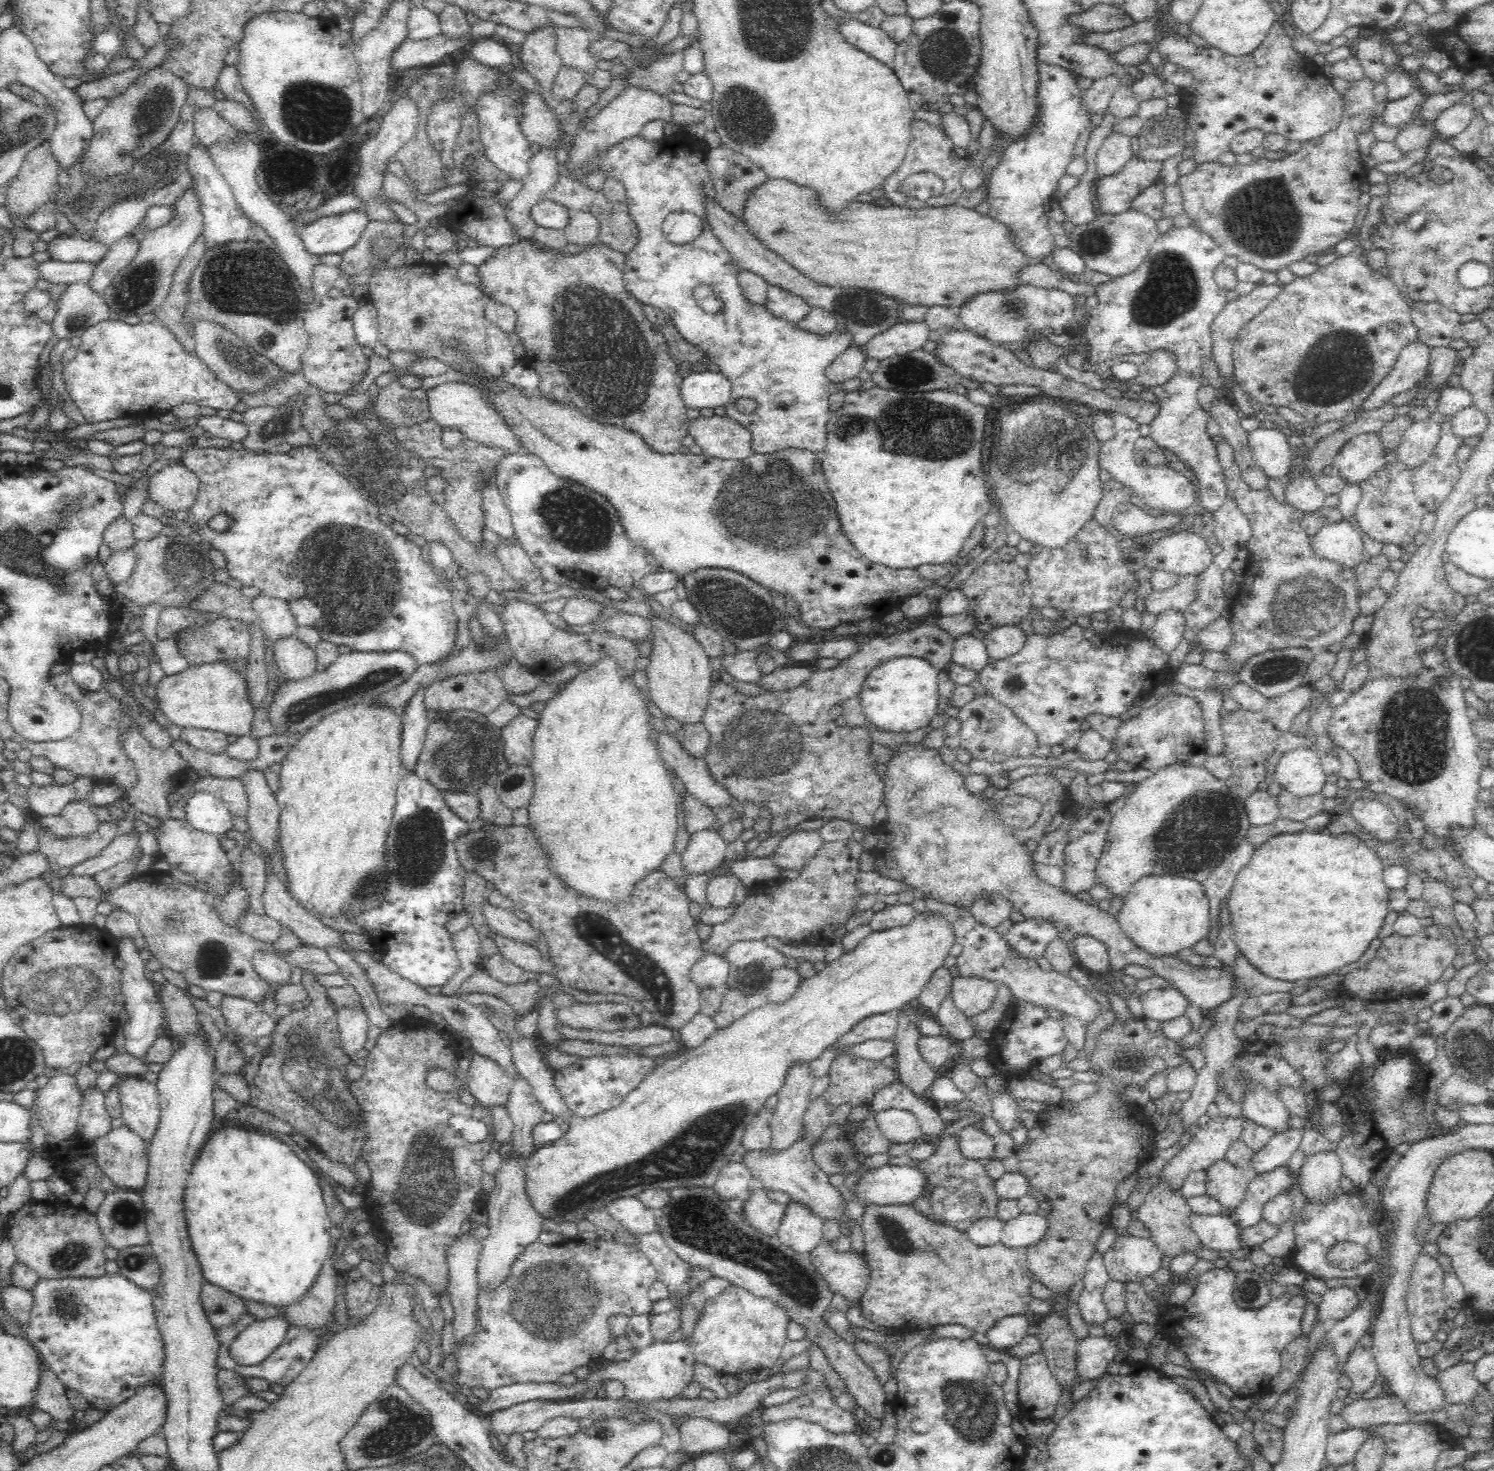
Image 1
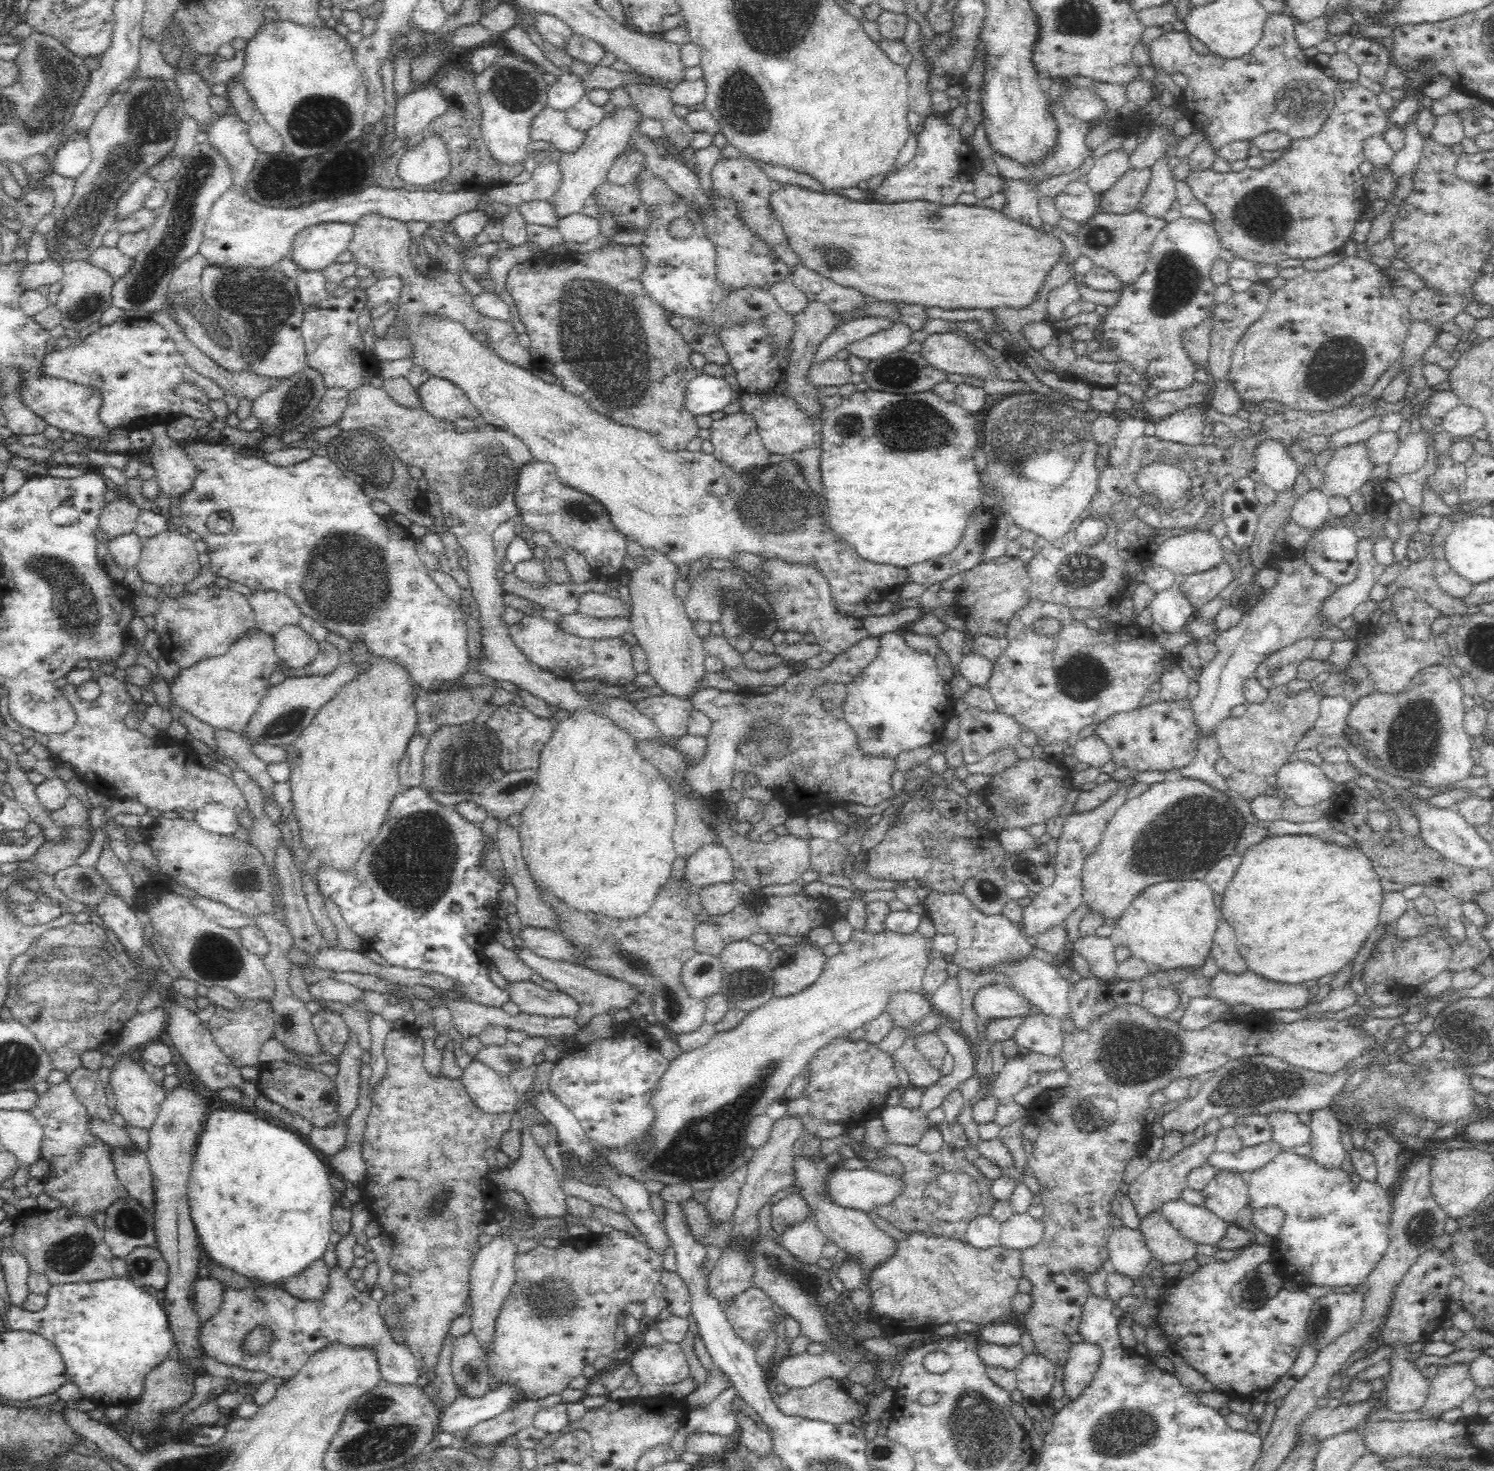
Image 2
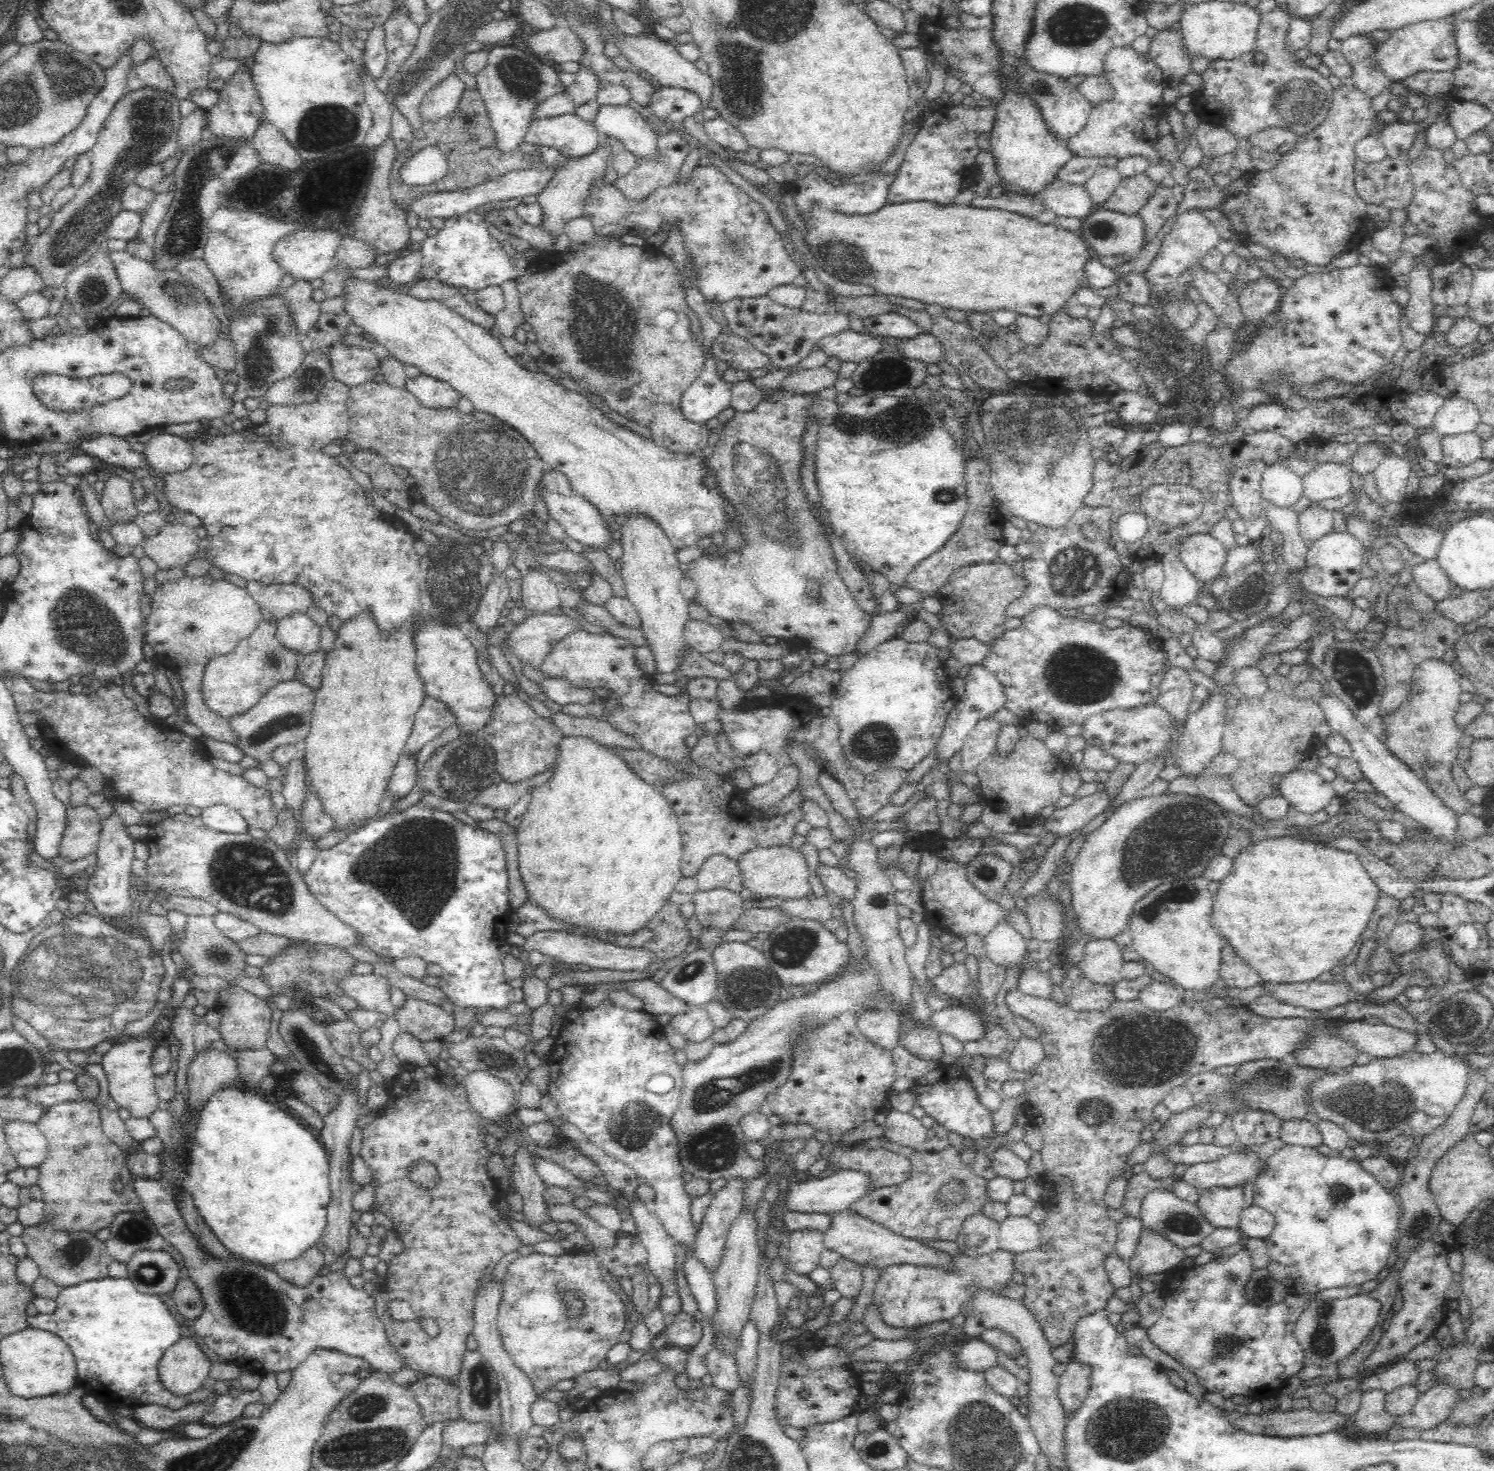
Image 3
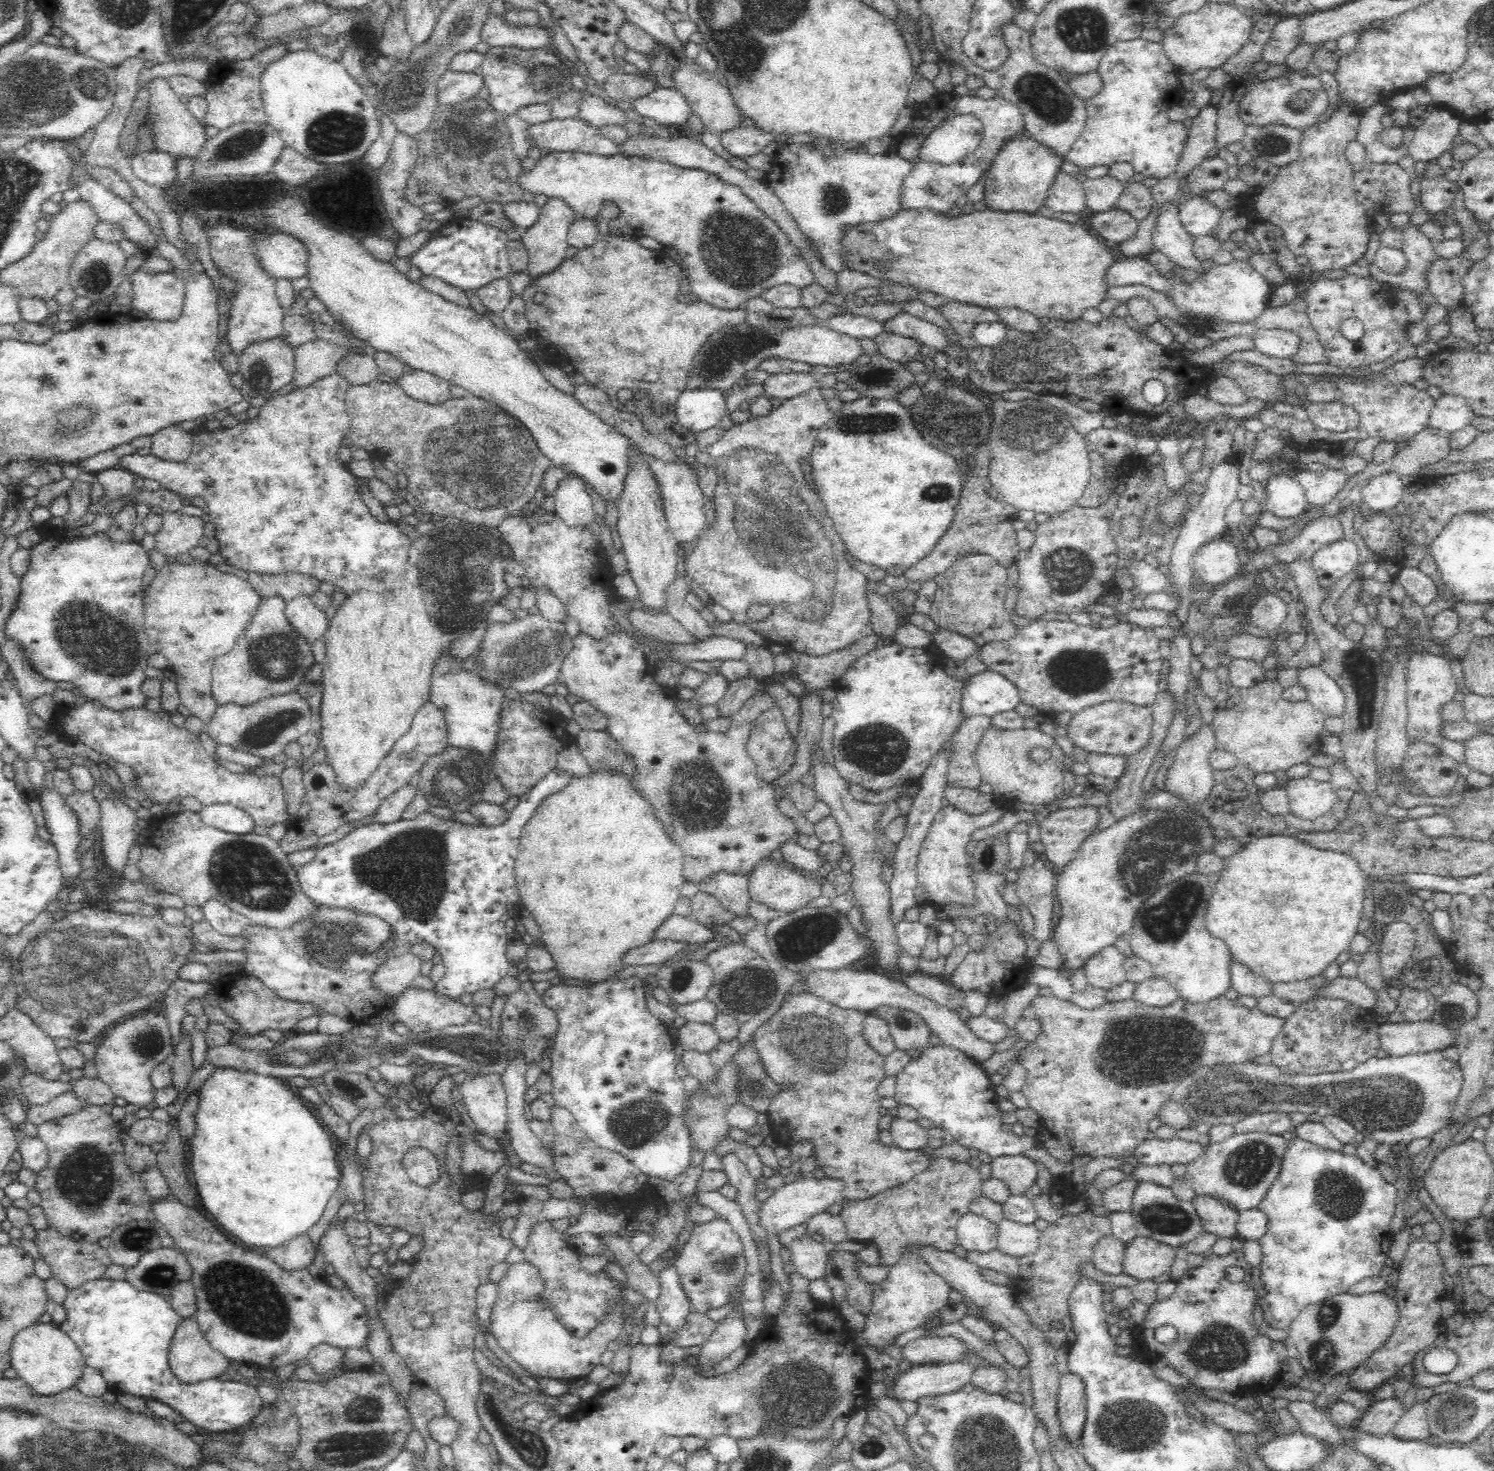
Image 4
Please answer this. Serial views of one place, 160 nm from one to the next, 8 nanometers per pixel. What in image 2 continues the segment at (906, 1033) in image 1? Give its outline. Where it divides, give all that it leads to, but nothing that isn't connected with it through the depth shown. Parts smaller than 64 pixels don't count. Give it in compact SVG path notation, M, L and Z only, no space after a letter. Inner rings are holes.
M898 990L890 994L885 1012L892 1016L895 1026L910 1026L928 1016L932 1011L930 999L922 992ZM914 1037L907 1039L902 1047L893 1053L893 1057L906 1070L912 1086L928 1089L941 1077L939 1068L932 1067L916 1050Z

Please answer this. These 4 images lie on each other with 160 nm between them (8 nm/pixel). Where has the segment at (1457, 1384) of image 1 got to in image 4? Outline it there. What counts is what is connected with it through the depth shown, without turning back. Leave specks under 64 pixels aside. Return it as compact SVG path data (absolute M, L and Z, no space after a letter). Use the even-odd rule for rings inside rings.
M1416 1402L1406 1409L1400 1420L1396 1422L1391 1435L1400 1440L1419 1440L1420 1442L1431 1436L1425 1402L1422 1404Z

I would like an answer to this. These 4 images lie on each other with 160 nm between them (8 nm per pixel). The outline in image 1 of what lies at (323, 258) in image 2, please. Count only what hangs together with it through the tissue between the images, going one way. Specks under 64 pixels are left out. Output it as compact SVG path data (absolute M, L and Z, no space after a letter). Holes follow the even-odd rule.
M350 212L318 218L299 229L303 249L313 258L326 254L343 254L352 248L370 222L365 212Z

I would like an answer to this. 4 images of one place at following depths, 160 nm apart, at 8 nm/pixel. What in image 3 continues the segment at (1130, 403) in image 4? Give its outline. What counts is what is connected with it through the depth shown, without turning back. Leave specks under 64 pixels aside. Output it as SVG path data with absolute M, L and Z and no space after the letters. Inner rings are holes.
M990 311L966 312L966 322L970 332L984 347L992 362L1004 373L1005 384L1018 386L1019 391L1030 395L1056 396L1070 390L1087 392L1089 396L1112 397L1118 392L1133 392L1145 400L1156 400L1156 394L1144 382L1138 366L1124 358L1122 345L1112 336L1114 326L1100 331L1094 336L1094 321L1088 317L1074 318L1065 313L1051 317L1049 335L1038 345L1022 342L1018 335L1016 344L1007 344L1002 339L987 340L983 330L999 326ZM1028 388L1028 390L1026 390Z

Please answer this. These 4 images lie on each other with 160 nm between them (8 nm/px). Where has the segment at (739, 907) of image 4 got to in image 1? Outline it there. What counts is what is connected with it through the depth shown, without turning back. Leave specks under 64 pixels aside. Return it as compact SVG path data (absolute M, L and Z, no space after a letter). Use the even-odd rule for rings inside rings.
M715 830L692 833L681 856L683 870L690 876L710 874L727 858L727 842Z

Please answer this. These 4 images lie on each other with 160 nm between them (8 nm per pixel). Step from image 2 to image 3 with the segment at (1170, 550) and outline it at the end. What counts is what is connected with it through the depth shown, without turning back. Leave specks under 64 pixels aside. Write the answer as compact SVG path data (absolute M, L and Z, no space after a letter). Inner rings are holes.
M1196 533L1183 547L1182 561L1201 583L1223 574L1228 550L1210 533Z

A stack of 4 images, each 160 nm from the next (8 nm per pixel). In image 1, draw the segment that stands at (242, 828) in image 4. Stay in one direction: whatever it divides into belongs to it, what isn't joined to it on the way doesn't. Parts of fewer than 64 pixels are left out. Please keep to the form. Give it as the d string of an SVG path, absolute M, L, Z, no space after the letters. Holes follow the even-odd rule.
M196 792L186 804L186 818L198 830L210 834L226 834L233 828L228 803L212 794Z

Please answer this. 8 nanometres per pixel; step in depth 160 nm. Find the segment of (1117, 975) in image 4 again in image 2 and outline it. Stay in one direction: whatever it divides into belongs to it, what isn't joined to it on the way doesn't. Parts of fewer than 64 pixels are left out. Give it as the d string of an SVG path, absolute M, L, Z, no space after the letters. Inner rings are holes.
M1096 934L1080 936L1069 944L1069 948L1083 956L1090 966L1092 976L1110 984L1117 980L1119 962L1116 960L1115 947L1109 937Z

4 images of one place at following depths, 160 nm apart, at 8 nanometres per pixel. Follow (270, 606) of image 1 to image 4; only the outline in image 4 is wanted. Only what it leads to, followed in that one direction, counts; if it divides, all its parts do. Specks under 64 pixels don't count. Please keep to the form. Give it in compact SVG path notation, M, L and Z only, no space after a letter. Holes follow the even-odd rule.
M292 570L282 574L267 574L266 572L247 572L248 581L254 585L254 589L260 598L269 594L280 594L284 600L288 600L297 594L311 595L320 586L320 579L312 574Z

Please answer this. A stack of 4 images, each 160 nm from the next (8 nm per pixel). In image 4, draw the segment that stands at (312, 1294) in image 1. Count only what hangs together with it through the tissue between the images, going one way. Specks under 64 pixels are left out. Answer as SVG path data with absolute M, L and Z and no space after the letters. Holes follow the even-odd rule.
M306 1232L292 1235L278 1246L269 1247L261 1248L260 1251L286 1270L301 1269L310 1265L314 1262L318 1250L312 1245Z

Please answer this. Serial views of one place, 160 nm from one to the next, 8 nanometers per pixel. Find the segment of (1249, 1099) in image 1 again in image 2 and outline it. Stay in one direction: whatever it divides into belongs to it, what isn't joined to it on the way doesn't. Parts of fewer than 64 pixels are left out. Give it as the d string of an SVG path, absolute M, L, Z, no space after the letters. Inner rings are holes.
M1274 1112L1267 1116L1273 1129L1273 1140L1282 1149L1308 1144L1311 1138L1309 1124L1300 1120L1300 1116L1287 1112Z

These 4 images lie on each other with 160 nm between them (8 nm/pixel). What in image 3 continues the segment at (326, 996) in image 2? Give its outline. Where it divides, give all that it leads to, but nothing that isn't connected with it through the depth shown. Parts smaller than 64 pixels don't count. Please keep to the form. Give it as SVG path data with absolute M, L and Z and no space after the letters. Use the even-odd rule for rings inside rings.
M374 971L370 974L349 975L341 982L341 986L346 989L346 993L356 1001L360 1008L388 1016L394 1014L394 1004L390 996L393 983L389 976L375 974Z

